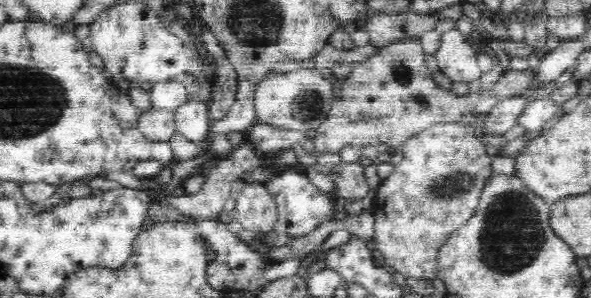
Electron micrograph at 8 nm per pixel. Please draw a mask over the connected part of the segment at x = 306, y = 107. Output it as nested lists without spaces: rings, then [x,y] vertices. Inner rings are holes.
[[[303,67],[297,72],[287,74],[271,73],[259,82],[257,88],[256,122],[302,133],[317,130],[331,114],[335,99],[333,90],[329,80],[323,78],[317,69],[309,70]]]

